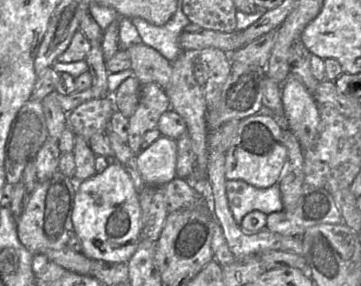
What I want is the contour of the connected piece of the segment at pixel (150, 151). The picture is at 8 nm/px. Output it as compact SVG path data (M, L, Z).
M160 135L136 155L138 171L146 185L162 186L176 177L176 140Z

